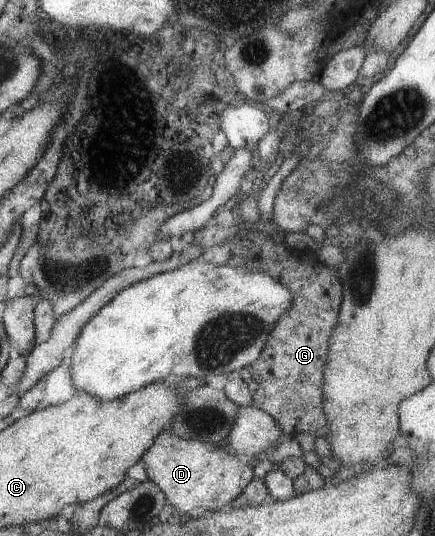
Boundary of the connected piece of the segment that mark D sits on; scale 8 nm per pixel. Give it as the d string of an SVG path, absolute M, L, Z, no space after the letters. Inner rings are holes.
M168 431L159 432L141 459L149 478L163 494L167 505L175 512L193 514L201 507L219 511L231 503L253 479L253 467L221 445L182 439Z

